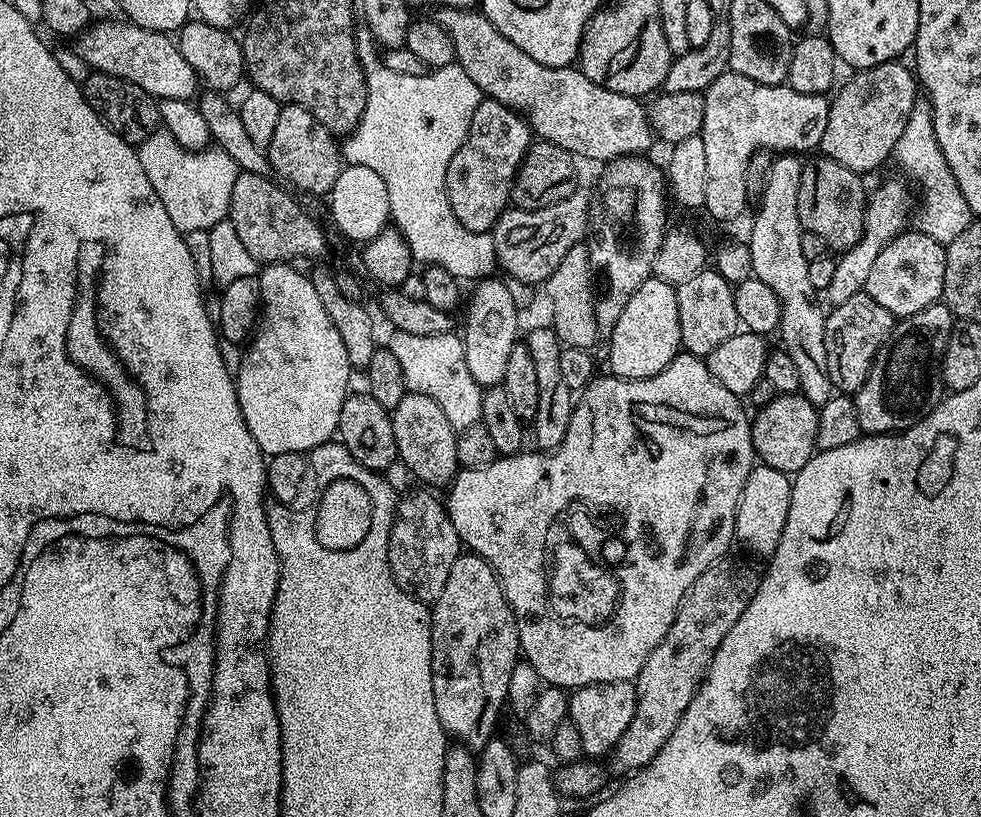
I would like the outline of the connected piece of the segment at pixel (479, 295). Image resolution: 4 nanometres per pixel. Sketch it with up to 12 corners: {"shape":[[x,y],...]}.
{"shape":[[483,279],[462,331],[483,389],[503,385],[521,331],[508,284]]}

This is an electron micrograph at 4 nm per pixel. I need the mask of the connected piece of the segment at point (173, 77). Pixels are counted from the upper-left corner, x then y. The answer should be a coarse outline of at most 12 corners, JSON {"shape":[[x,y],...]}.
{"shape":[[116,20],[75,37],[81,62],[157,101],[198,77],[169,33]]}

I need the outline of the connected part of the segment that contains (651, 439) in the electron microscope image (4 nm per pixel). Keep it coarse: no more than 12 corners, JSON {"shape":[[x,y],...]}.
{"shape":[[593,379],[457,471],[545,685],[635,681],[733,547],[749,409]]}

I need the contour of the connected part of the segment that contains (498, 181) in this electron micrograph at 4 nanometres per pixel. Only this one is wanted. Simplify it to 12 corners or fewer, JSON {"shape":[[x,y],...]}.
{"shape":[[481,99],[446,190],[466,230],[491,232],[534,143],[528,121]]}

